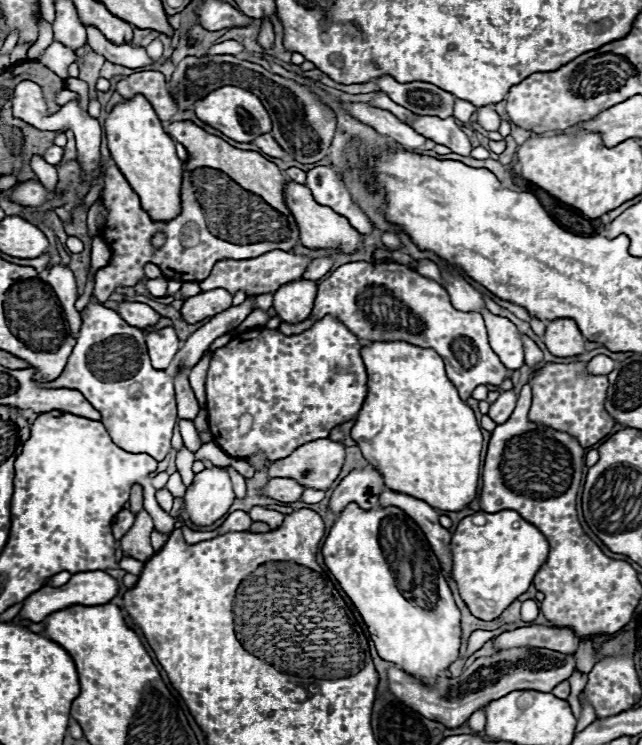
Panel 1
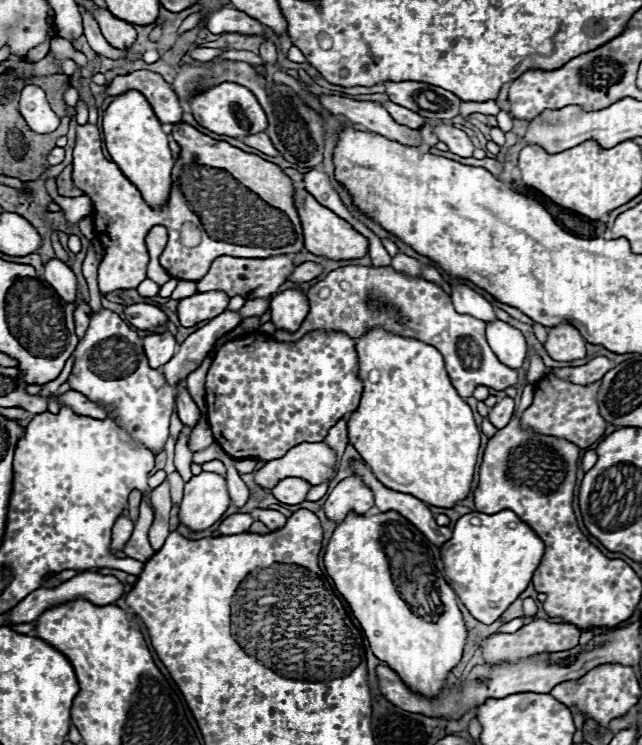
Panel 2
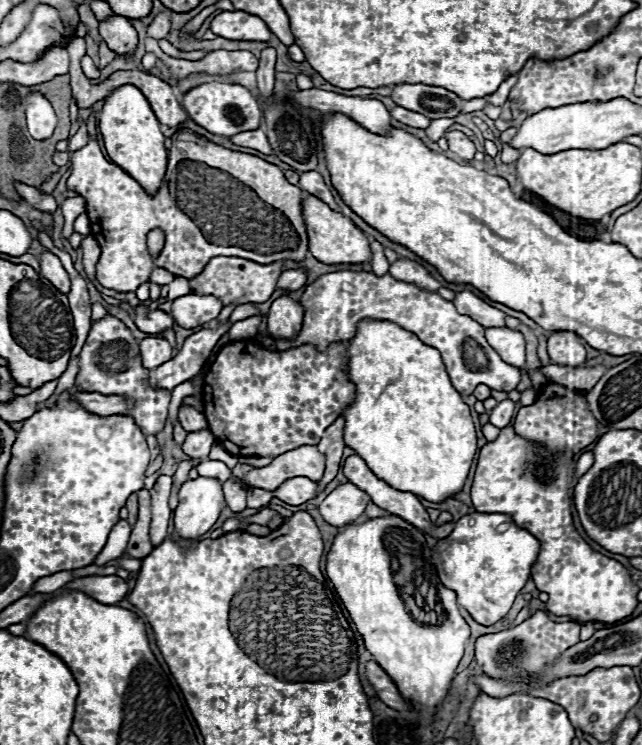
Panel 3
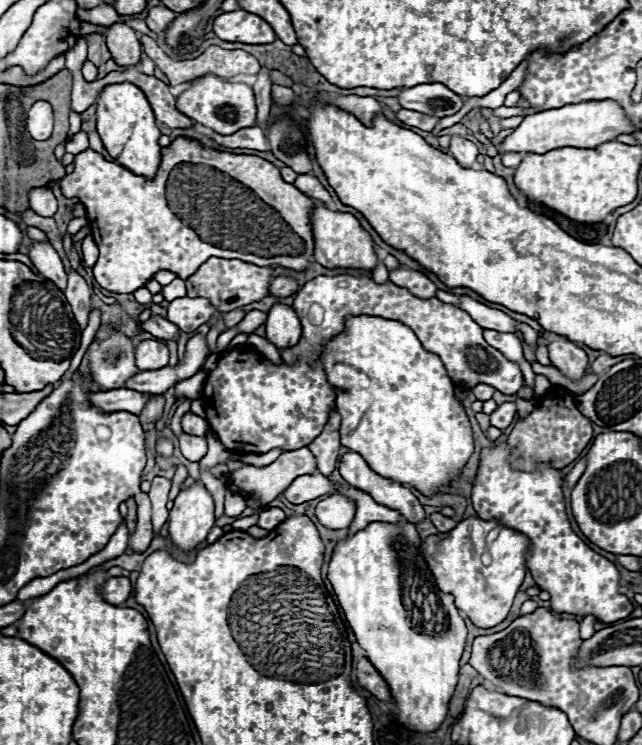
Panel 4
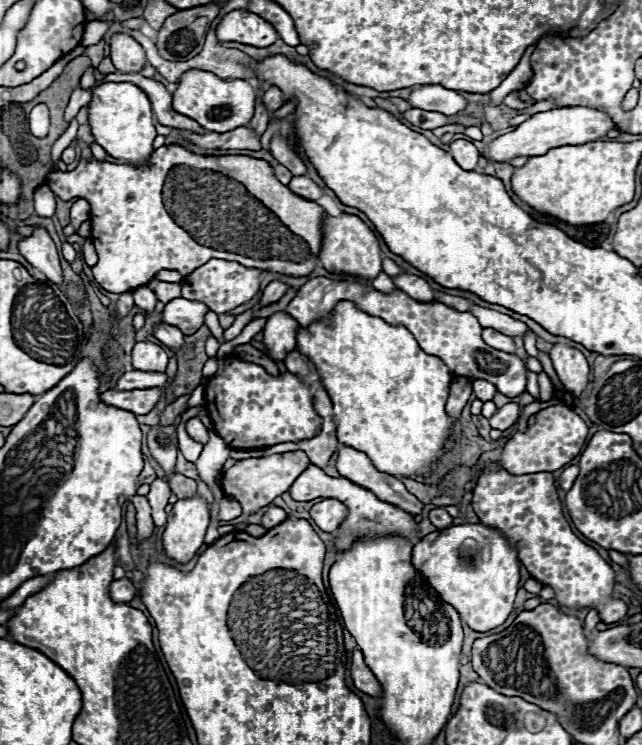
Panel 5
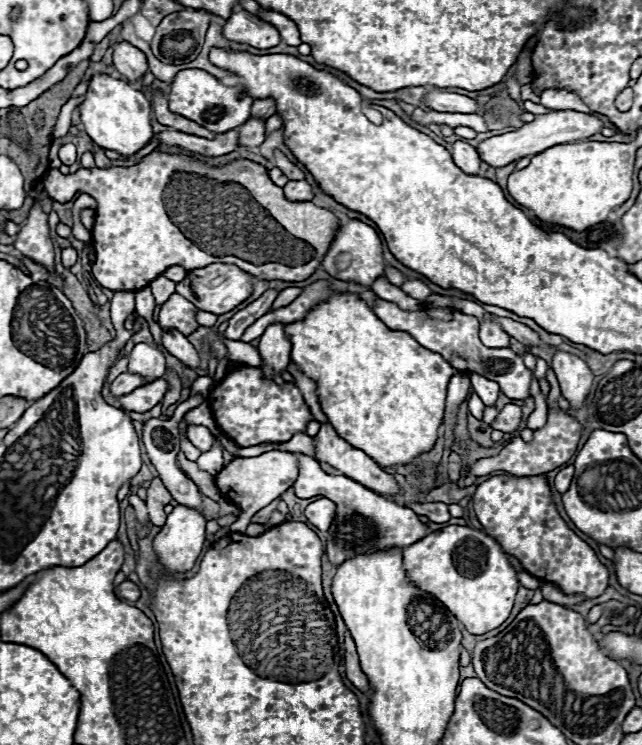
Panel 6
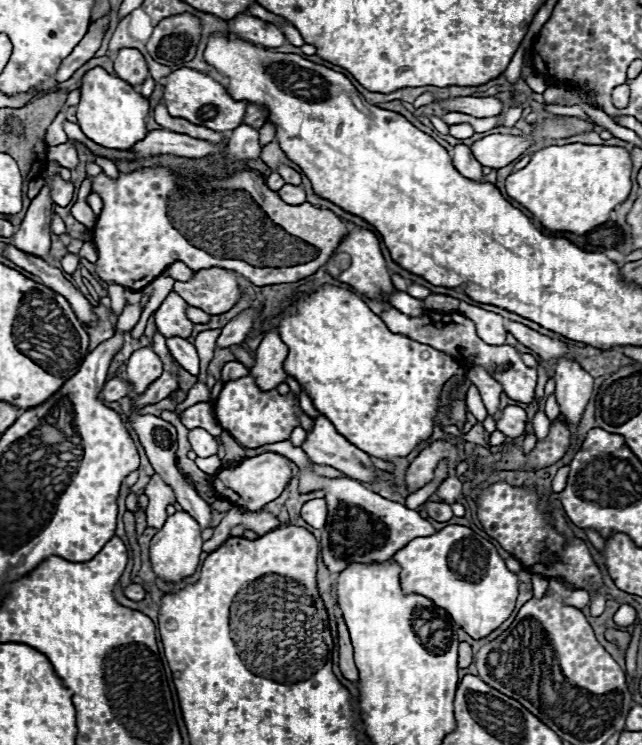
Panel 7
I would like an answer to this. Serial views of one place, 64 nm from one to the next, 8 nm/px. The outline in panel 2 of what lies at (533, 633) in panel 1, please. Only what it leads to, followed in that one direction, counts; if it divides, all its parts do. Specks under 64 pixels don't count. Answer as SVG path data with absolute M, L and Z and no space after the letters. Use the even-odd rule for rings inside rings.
M532 620L530 624L524 624L520 630L512 632L512 634L494 634L490 638L486 638L482 642L482 650L484 650L484 660L488 664L498 664L504 660L516 660L516 658L524 658L524 656L532 656L538 652L558 652L558 650L568 650L572 646L578 644L578 636L582 632L572 626L572 624L550 624L546 620Z

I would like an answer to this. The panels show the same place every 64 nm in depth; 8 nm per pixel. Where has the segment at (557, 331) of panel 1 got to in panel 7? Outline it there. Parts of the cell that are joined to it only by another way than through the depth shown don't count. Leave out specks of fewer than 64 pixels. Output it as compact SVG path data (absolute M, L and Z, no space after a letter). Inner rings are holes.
M568 358L556 360L556 400L562 410L562 418L570 424L578 424L584 408L592 396L594 378L576 362Z

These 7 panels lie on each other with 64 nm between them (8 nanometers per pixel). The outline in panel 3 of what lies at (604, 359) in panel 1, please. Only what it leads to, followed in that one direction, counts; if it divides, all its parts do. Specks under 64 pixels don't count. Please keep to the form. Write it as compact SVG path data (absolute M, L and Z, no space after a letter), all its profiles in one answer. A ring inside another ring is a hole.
M596 364L596 366L582 366L582 368L568 368L568 366L542 366L540 368L544 372L544 376L550 382L558 382L562 386L568 388L578 388L578 390L590 390L600 376L606 372L604 364Z

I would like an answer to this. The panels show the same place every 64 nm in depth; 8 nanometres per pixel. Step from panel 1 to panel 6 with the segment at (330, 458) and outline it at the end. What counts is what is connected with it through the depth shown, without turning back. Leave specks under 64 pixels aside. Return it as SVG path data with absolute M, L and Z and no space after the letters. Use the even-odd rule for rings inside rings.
M264 452L256 458L234 458L228 466L222 468L220 474L216 474L216 486L222 492L222 496L230 498L234 504L242 508L240 520L230 525L231 532L244 534L250 518L264 506L268 506L272 500L276 500L280 494L284 494L298 476L298 460L292 452Z

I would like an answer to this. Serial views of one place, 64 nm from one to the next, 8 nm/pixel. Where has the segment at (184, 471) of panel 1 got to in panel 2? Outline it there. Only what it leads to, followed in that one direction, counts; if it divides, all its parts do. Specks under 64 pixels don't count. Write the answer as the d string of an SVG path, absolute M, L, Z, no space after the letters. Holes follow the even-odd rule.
M180 434L178 442L176 442L176 458L174 458L174 464L176 464L176 470L180 472L180 476L184 478L184 482L188 482L192 478L192 472L190 472L192 452L188 448L188 442L186 442L186 436L184 434Z

